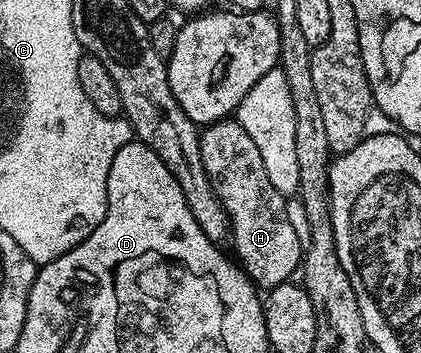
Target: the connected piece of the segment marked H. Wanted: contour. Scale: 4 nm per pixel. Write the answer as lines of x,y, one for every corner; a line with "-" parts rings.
223,120
212,125
205,125
200,135
200,151
202,164
212,182
212,188
221,208
228,214
230,246
236,249
239,265
253,283
260,288
280,286
293,277
292,273
302,266
302,238
296,235
296,226
288,215
285,195
270,184
270,176
266,172
266,164
262,164
262,152
258,152
254,140
250,140
246,128
242,128
235,120

